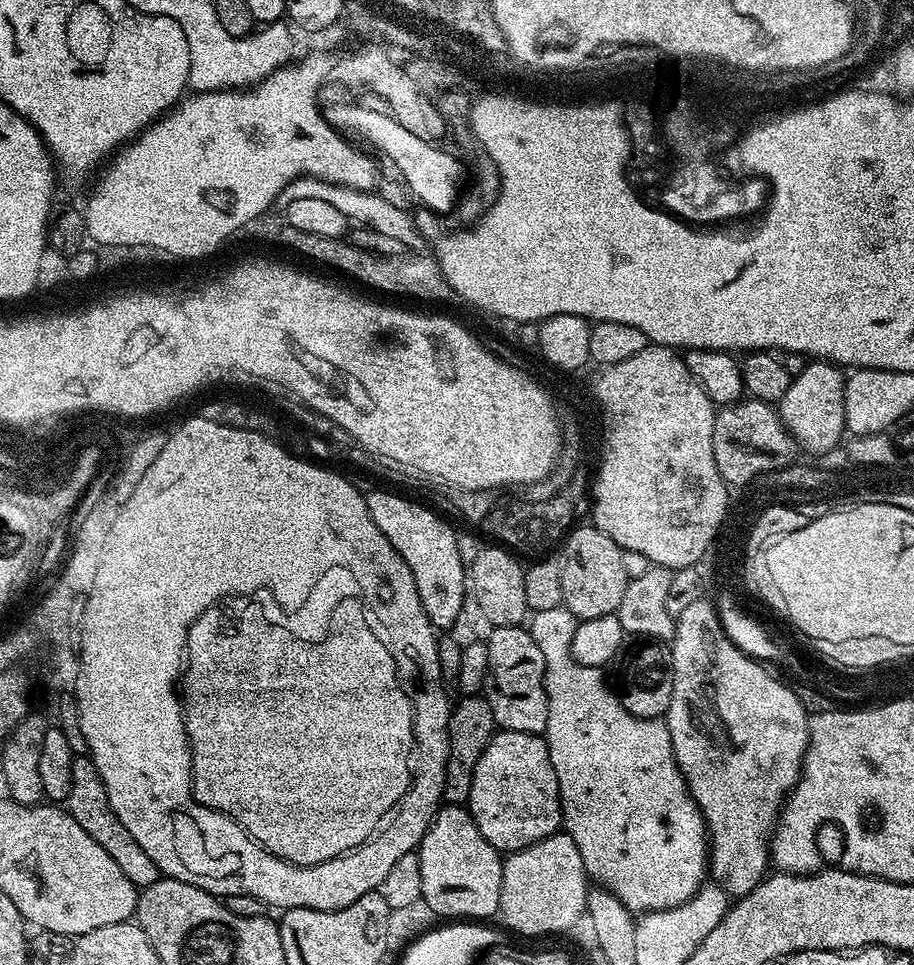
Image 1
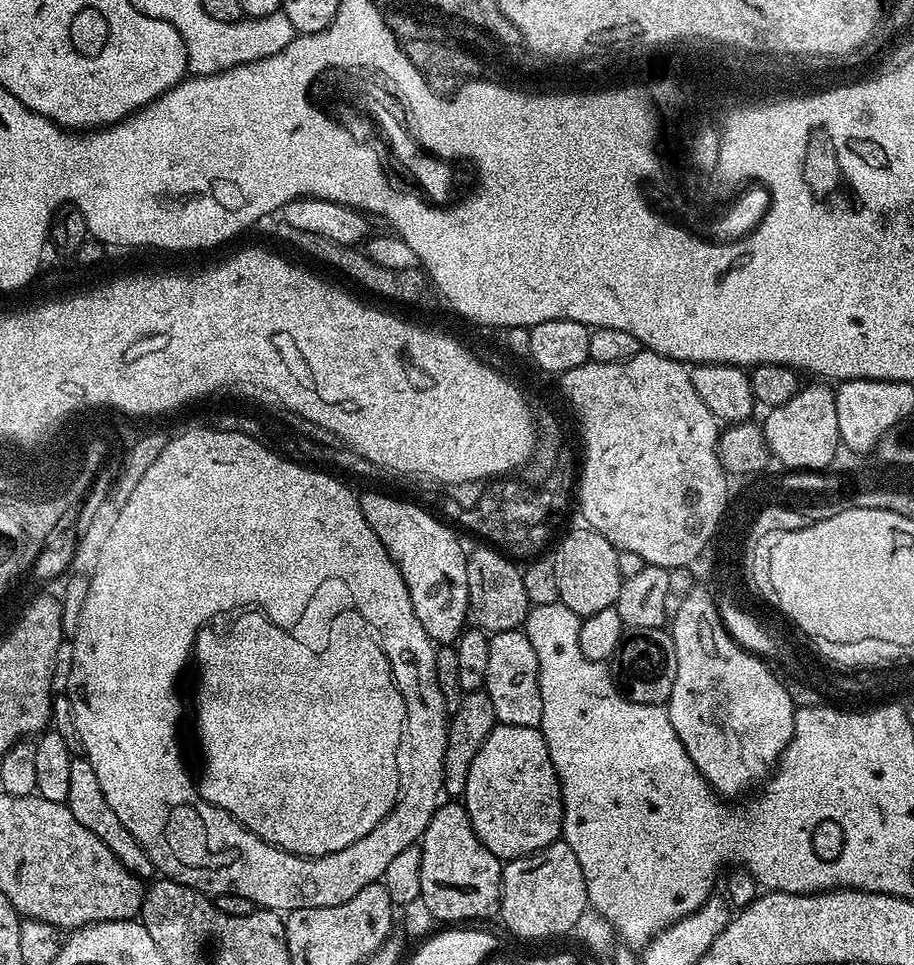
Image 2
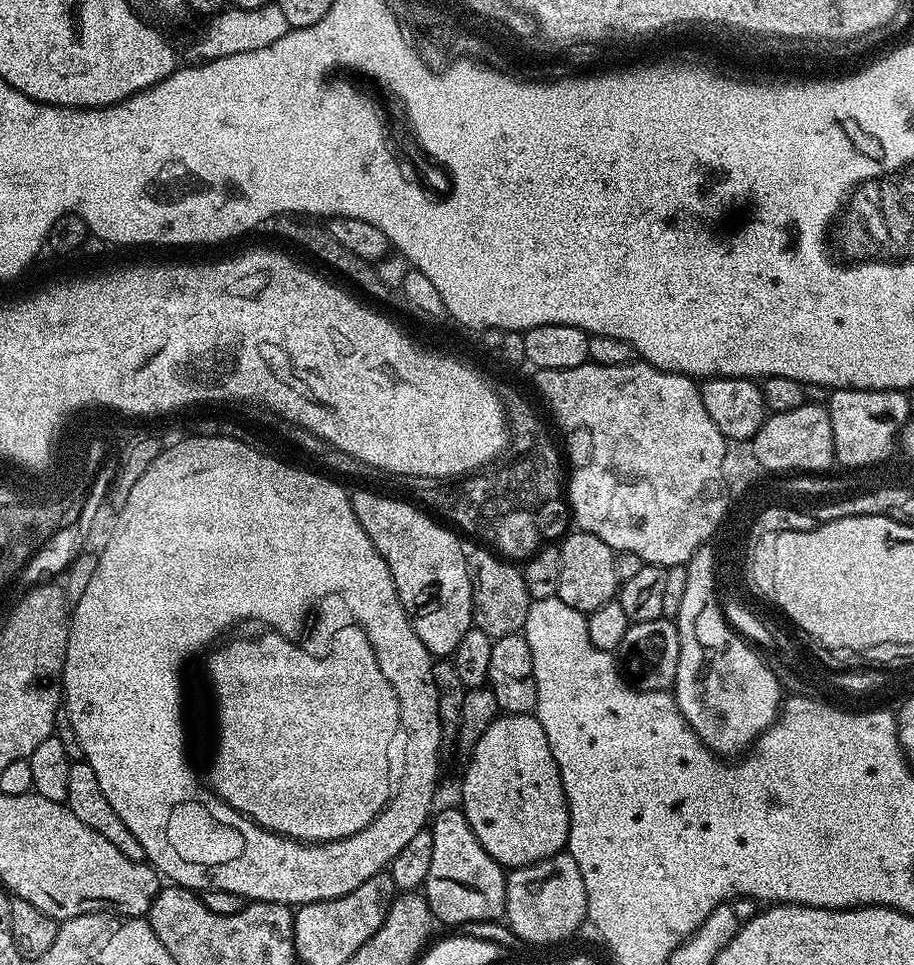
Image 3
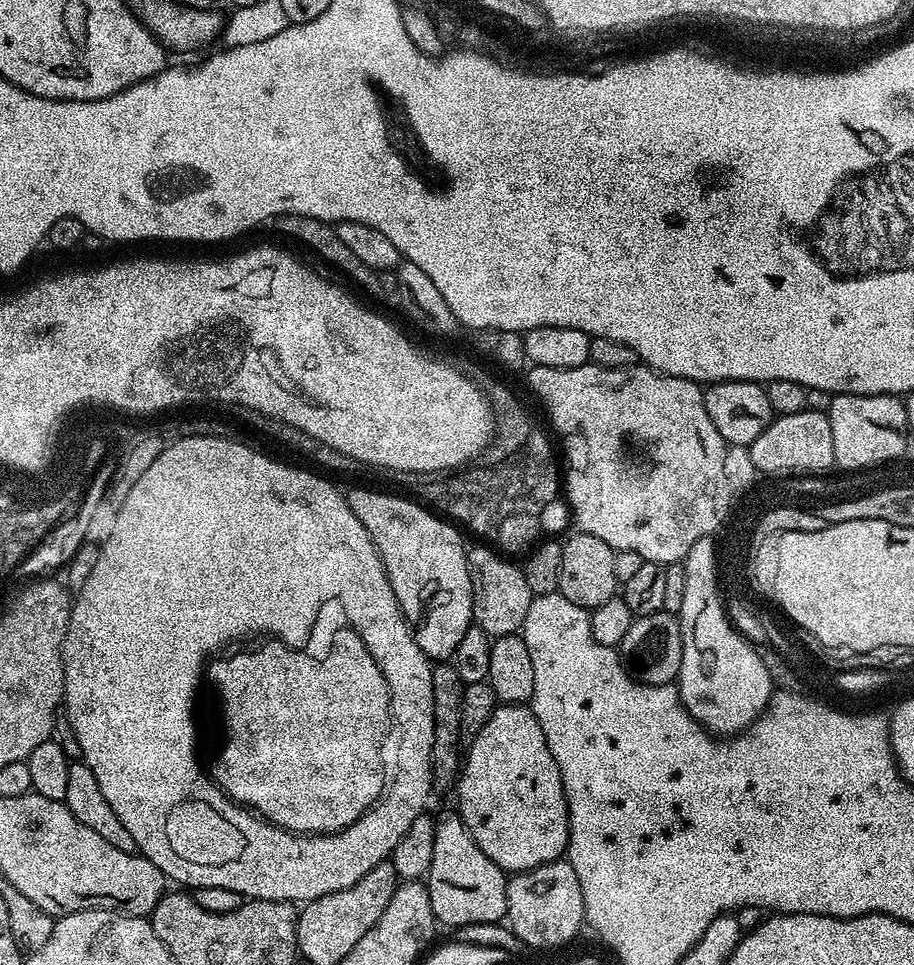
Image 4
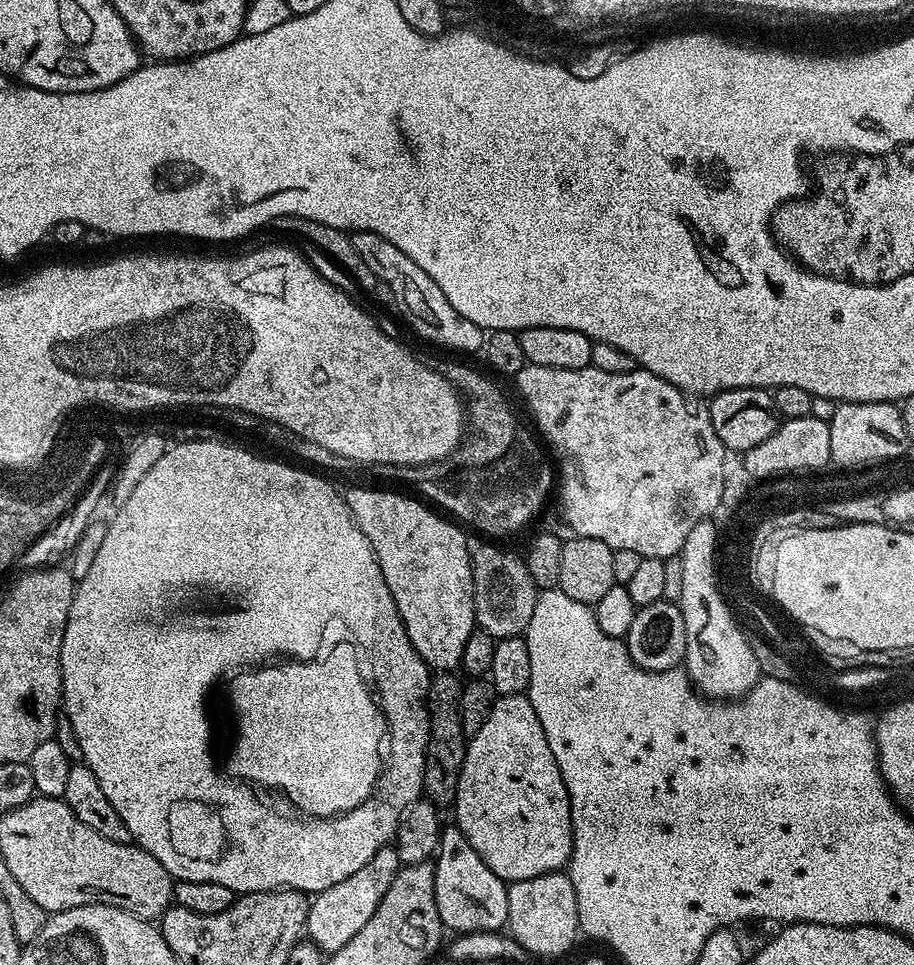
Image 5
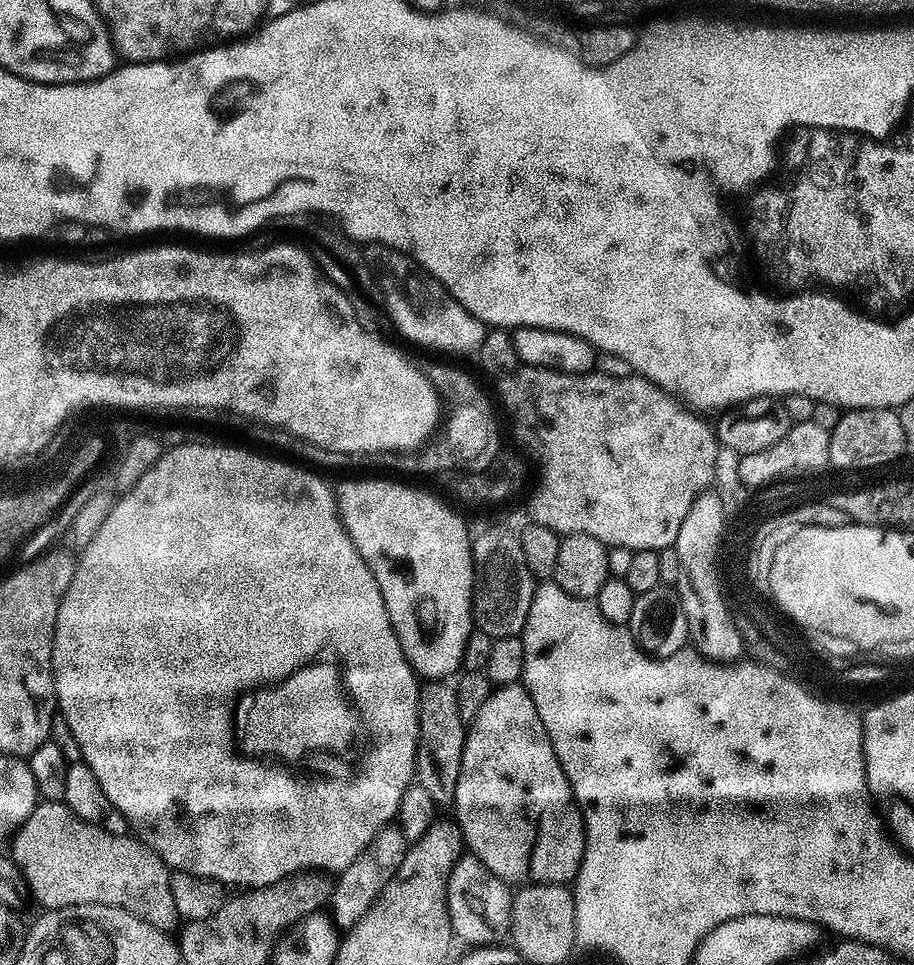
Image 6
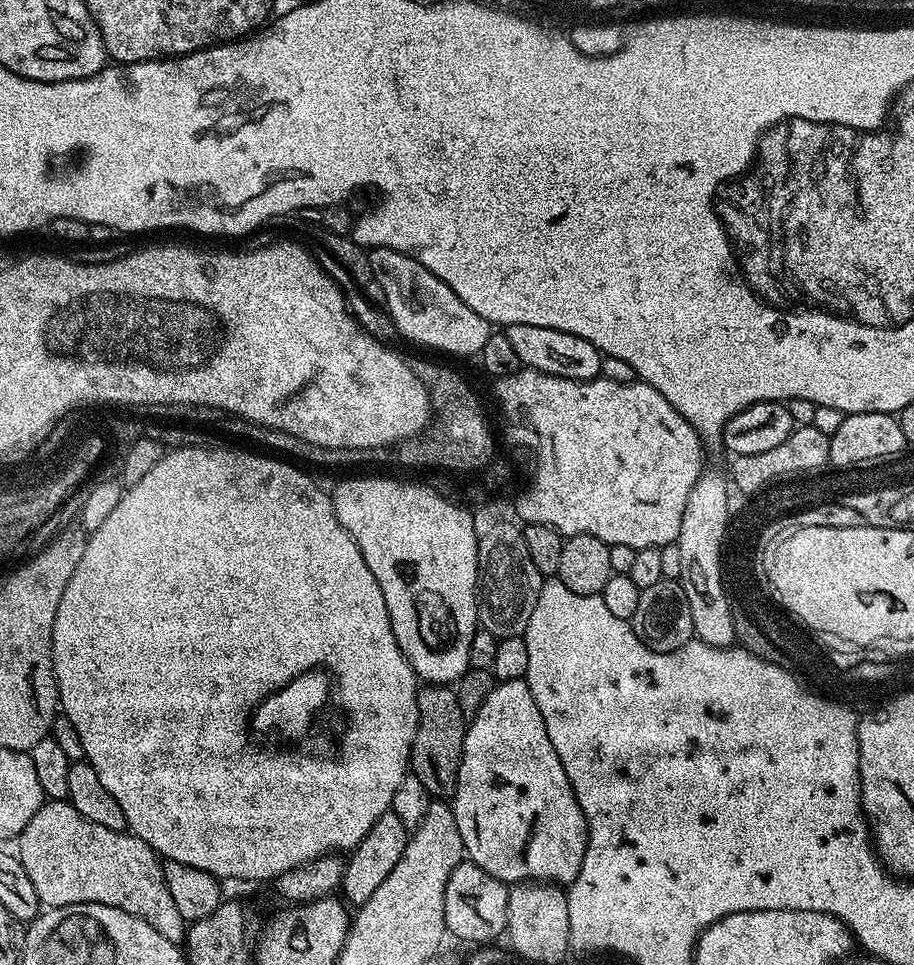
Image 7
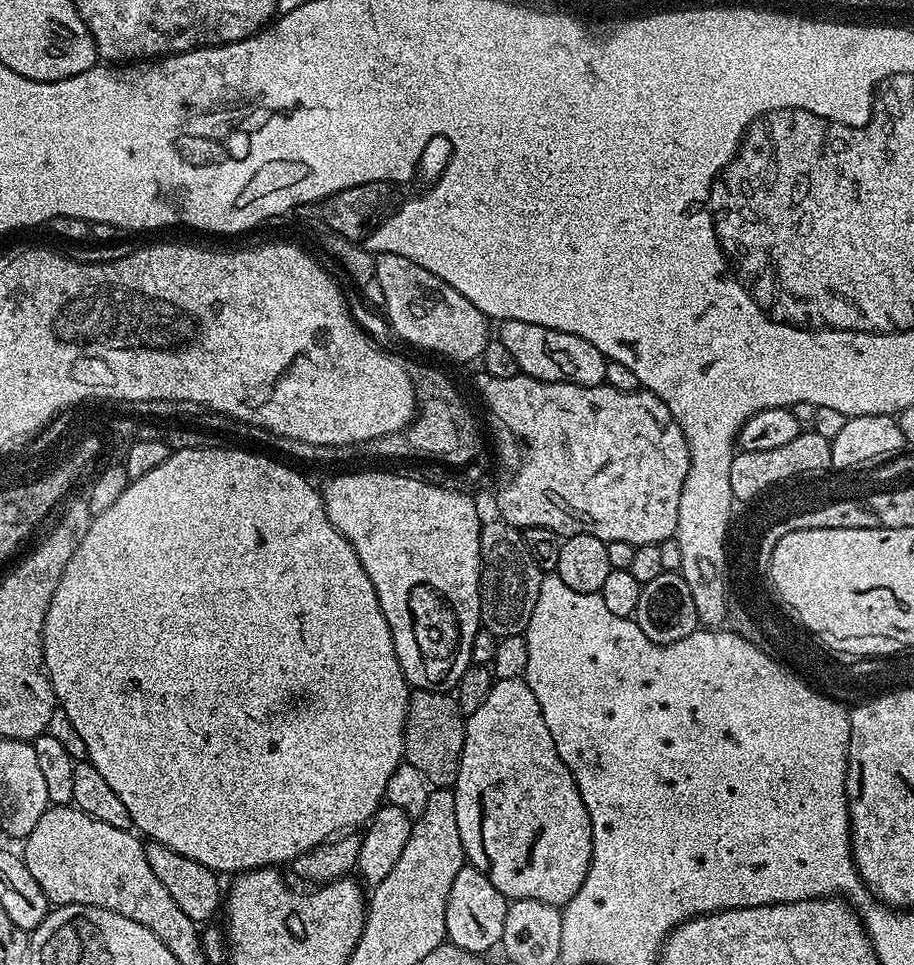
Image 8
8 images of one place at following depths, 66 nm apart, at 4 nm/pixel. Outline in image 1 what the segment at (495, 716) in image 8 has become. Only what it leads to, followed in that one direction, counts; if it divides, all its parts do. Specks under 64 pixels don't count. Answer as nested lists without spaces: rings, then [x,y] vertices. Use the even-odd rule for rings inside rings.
[[[497,731],[486,746],[482,758],[478,758],[474,766],[474,786],[470,786],[470,798],[466,807],[474,818],[482,838],[486,838],[486,842],[490,842],[490,846],[494,846],[501,854],[511,854],[526,846],[534,846],[534,842],[542,842],[542,838],[561,831],[558,774],[554,774],[550,750],[543,735]]]

